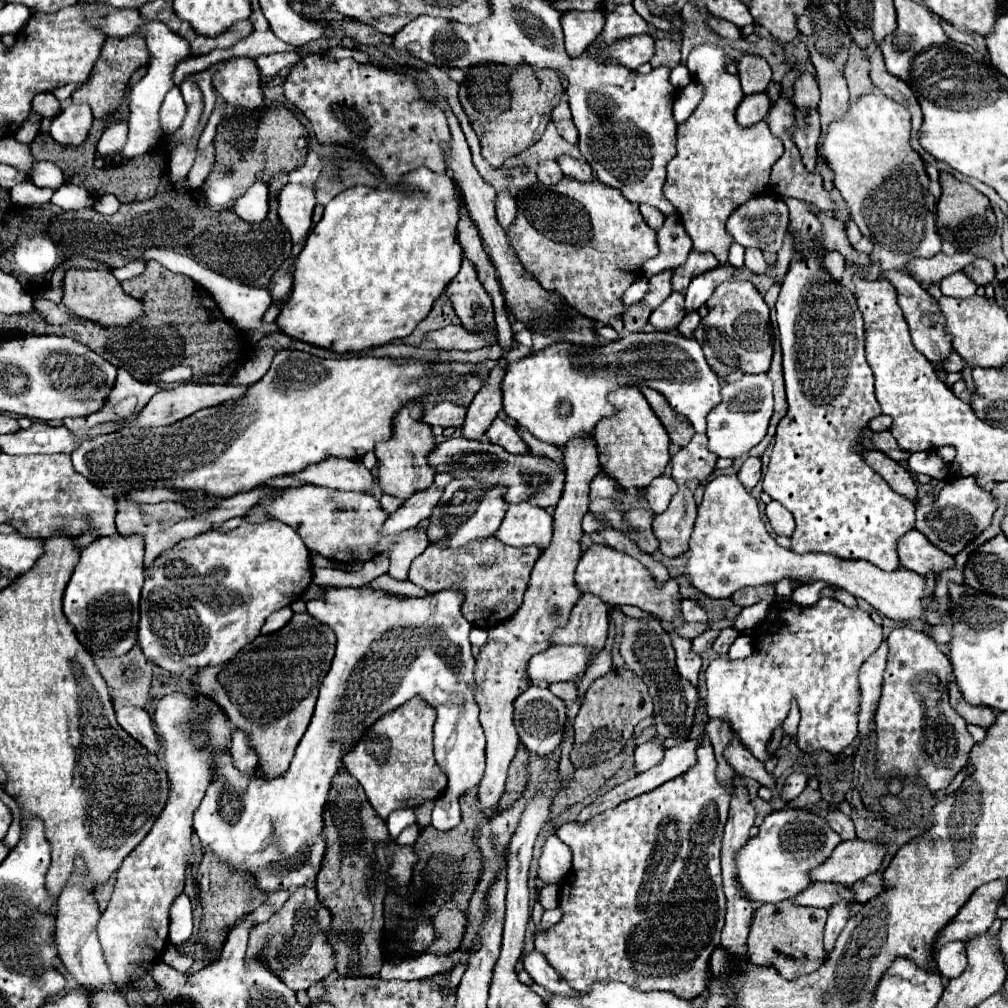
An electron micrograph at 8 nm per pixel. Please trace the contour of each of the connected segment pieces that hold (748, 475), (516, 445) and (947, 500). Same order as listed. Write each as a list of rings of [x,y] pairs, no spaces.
[[[748,457],[746,461],[744,461],[744,465],[738,469],[738,479],[740,479],[740,483],[746,487],[746,489],[752,489],[756,483],[758,483],[758,479],[760,479],[760,469],[762,469],[762,461],[760,461],[760,457]]]
[[[496,417],[496,419],[492,421],[492,425],[486,429],[484,435],[488,437],[490,443],[496,443],[496,445],[504,447],[504,449],[510,451],[510,453],[528,453],[526,443],[518,437],[516,429],[514,429],[514,427],[510,425],[510,421],[504,419],[504,417]]]
[[[958,477],[950,479],[944,489],[940,491],[940,497],[932,505],[918,505],[916,507],[916,529],[932,541],[938,549],[946,551],[948,555],[954,555],[964,549],[968,541],[972,541],[980,531],[984,531],[990,525],[990,519],[996,511],[996,503],[990,497],[988,491],[976,485],[974,477]]]

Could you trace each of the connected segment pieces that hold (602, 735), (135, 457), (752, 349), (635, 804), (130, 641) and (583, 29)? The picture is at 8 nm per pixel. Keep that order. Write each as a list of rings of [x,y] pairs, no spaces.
[[[612,667],[604,677],[598,677],[586,691],[582,707],[574,719],[574,743],[570,763],[574,767],[588,767],[614,759],[634,733],[634,727],[654,715],[654,701],[646,683],[628,669]]]
[[[280,349],[276,351],[274,359],[272,359],[272,365],[268,369],[268,373],[258,381],[254,383],[254,387],[248,389],[248,393],[244,395],[244,401],[230,401],[230,403],[222,403],[218,407],[208,407],[208,409],[202,409],[190,417],[186,417],[184,421],[178,421],[174,425],[168,425],[168,427],[160,427],[160,429],[138,429],[138,427],[122,427],[120,431],[116,433],[110,433],[110,435],[88,435],[94,427],[98,427],[100,423],[114,423],[114,421],[128,421],[132,417],[138,417],[140,409],[150,401],[150,397],[158,391],[158,387],[154,383],[142,383],[142,381],[136,381],[126,369],[118,369],[118,383],[114,385],[114,389],[110,391],[108,395],[108,401],[104,403],[102,411],[90,415],[90,417],[82,417],[82,419],[64,419],[64,425],[70,429],[70,433],[78,439],[78,445],[76,449],[72,451],[72,463],[74,463],[74,469],[84,475],[90,483],[94,483],[96,487],[100,489],[112,489],[114,493],[130,493],[130,491],[136,491],[136,489],[156,489],[156,487],[166,487],[166,489],[176,489],[176,491],[182,491],[182,493],[190,493],[190,495],[206,495],[206,497],[216,497],[216,499],[224,499],[224,497],[232,497],[236,493],[242,493],[242,491],[250,491],[258,485],[264,485],[268,479],[274,479],[274,477],[282,477],[282,475],[292,475],[292,473],[298,473],[298,471],[304,471],[308,465],[316,465],[328,457],[344,457],[344,459],[362,459],[368,451],[374,449],[376,443],[380,441],[388,441],[390,435],[392,435],[392,417],[396,415],[396,411],[400,409],[400,405],[406,405],[408,401],[414,401],[418,399],[422,393],[422,389],[418,385],[414,385],[414,381],[422,375],[428,375],[428,371],[422,367],[422,361],[400,361],[400,359],[390,359],[390,357],[350,357],[350,359],[320,359],[316,355],[310,355],[310,353],[304,353],[304,351],[296,351],[296,349]]]
[[[728,281],[716,287],[706,305],[710,313],[694,331],[694,339],[700,343],[712,371],[726,383],[738,381],[744,373],[766,373],[772,361],[772,327],[768,305],[758,289],[750,281]]]
[[[706,719],[702,721],[702,733],[698,735],[698,749],[696,749],[696,765],[694,769],[688,769],[688,773],[682,773],[680,777],[674,777],[672,781],[666,781],[656,791],[648,791],[646,795],[638,795],[634,799],[624,801],[620,807],[614,807],[610,811],[604,811],[596,817],[592,817],[588,823],[566,823],[556,829],[556,835],[574,851],[574,863],[570,873],[566,875],[564,883],[560,885],[560,911],[562,919],[548,929],[546,933],[536,935],[536,949],[548,959],[548,963],[560,973],[562,979],[572,985],[572,989],[588,991],[588,985],[592,981],[622,981],[638,991],[670,991],[684,999],[696,999],[700,993],[704,993],[706,985],[706,971],[708,971],[708,959],[712,949],[720,943],[720,931],[724,927],[724,915],[726,915],[726,897],[722,891],[722,871],[720,871],[720,851],[722,851],[722,833],[728,819],[728,805],[732,799],[732,791],[724,787],[716,777],[716,759],[712,751],[712,743],[708,741],[708,733],[704,731]]]
[[[100,537],[80,553],[80,561],[64,593],[64,615],[90,655],[120,657],[136,645],[138,601],[144,583],[144,541],[132,537]]]
[[[566,11],[562,15],[564,45],[570,57],[580,57],[600,35],[606,19],[602,11]]]

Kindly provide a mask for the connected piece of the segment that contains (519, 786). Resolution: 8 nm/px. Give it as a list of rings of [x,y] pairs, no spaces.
[[[520,745],[516,757],[510,763],[508,781],[506,781],[506,793],[504,793],[502,801],[498,803],[496,811],[502,811],[502,809],[510,807],[512,801],[516,801],[520,797],[520,793],[524,789],[524,783],[526,783],[526,765],[528,765],[528,751]]]

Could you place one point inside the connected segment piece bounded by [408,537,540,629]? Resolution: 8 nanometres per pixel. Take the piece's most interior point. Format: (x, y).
(493, 577)

